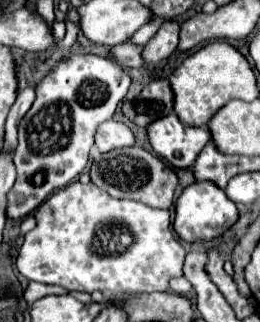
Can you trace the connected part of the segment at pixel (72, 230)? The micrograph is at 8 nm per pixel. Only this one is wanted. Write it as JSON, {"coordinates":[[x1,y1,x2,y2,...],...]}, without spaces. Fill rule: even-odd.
{"coordinates":[[74,181,56,193,52,193,36,211,36,229,26,233,24,245,18,251,16,267,18,271,32,279,42,283,54,283,60,287,66,287,68,291,102,291,106,301,116,301,122,297,122,293,138,293,138,291,166,291,168,281,172,277,182,277,182,265,184,265,184,247,176,239,172,227,170,227,170,211,166,209,154,209,146,203,132,201,132,199,114,199,102,189,98,189,94,183,82,185,80,181],[108,229,126,229,126,235,130,237,130,243,116,245,116,235,106,233,106,245,102,245,100,233]]}

